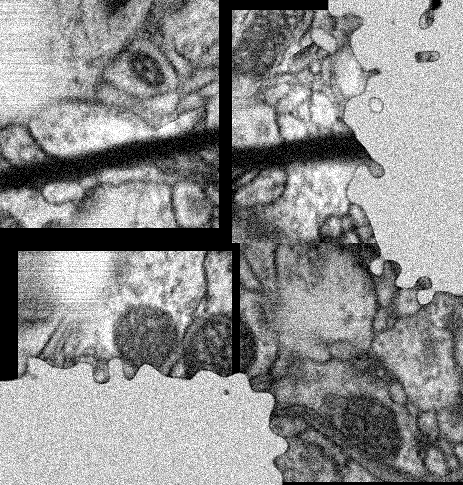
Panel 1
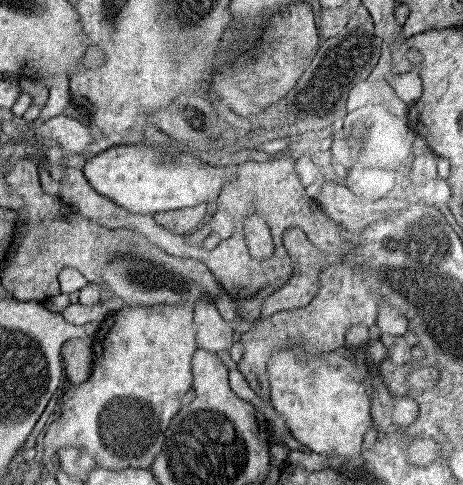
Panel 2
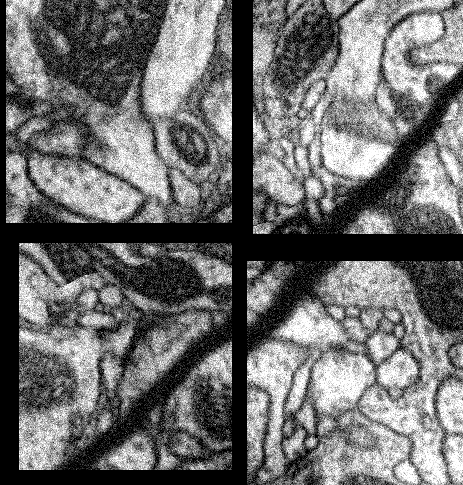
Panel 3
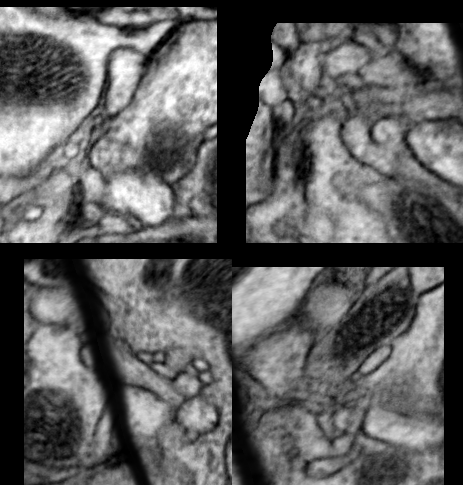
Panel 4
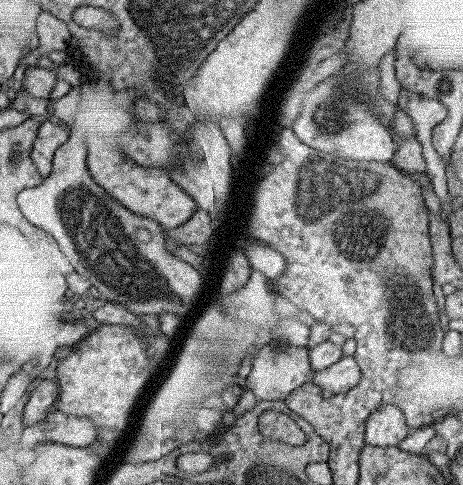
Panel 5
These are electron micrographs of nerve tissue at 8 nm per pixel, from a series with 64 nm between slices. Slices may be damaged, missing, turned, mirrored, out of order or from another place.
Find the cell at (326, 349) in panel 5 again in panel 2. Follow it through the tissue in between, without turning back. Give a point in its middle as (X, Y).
(401, 352)

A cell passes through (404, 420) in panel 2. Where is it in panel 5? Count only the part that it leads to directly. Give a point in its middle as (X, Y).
(343, 376)

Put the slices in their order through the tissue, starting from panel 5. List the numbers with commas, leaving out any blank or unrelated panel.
5, 3, 4, 1, 2

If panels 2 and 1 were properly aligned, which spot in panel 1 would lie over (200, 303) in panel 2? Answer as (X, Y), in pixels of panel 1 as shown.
(180, 177)

